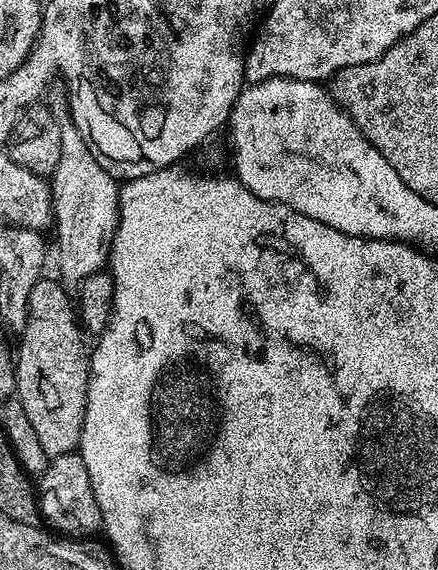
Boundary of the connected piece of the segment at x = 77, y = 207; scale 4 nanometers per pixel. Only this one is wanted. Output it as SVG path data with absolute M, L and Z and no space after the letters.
M65 100L49 102L52 119L60 127L60 163L49 178L54 204L53 232L58 232L58 273L67 286L81 285L88 275L101 273L110 260L110 245L118 230L119 182L100 163L84 143L84 135L70 117L70 107Z

